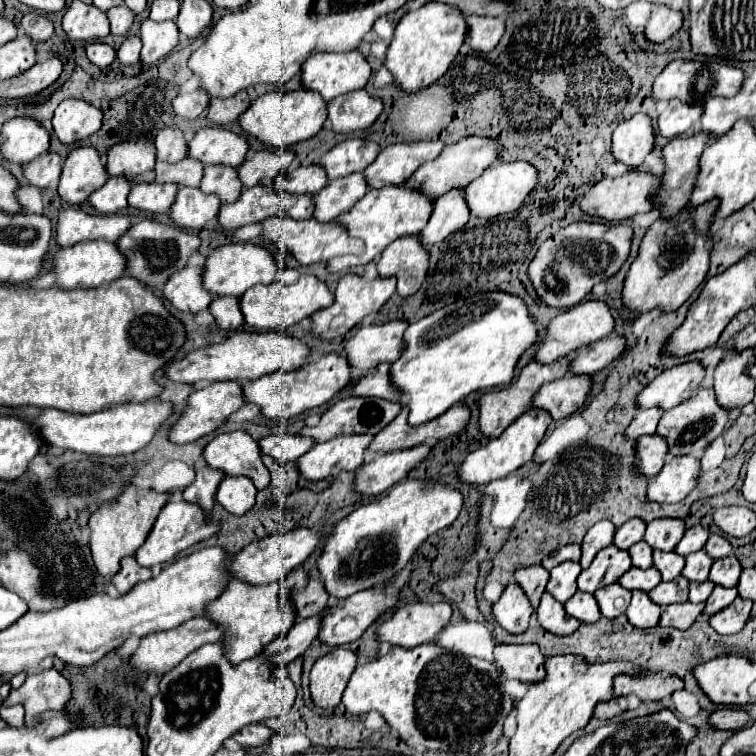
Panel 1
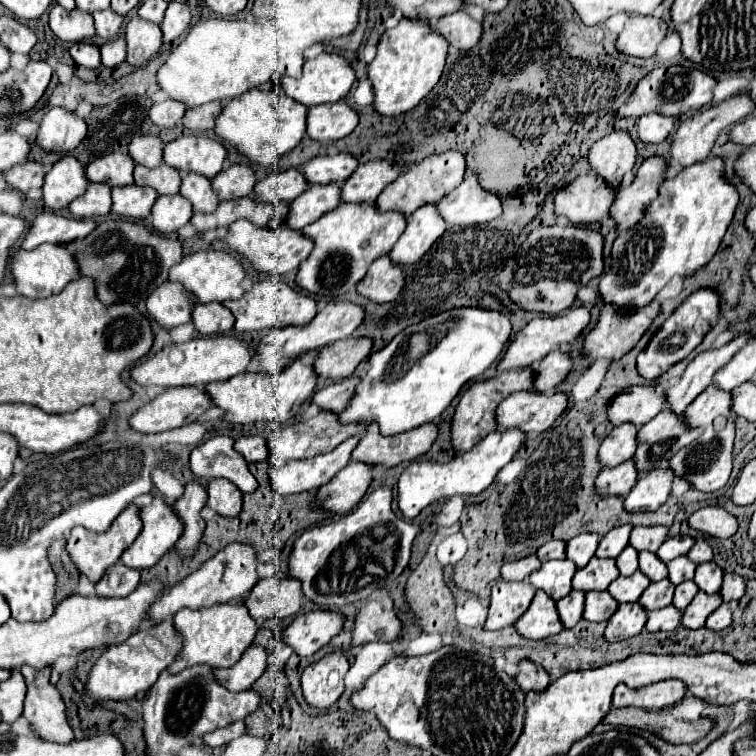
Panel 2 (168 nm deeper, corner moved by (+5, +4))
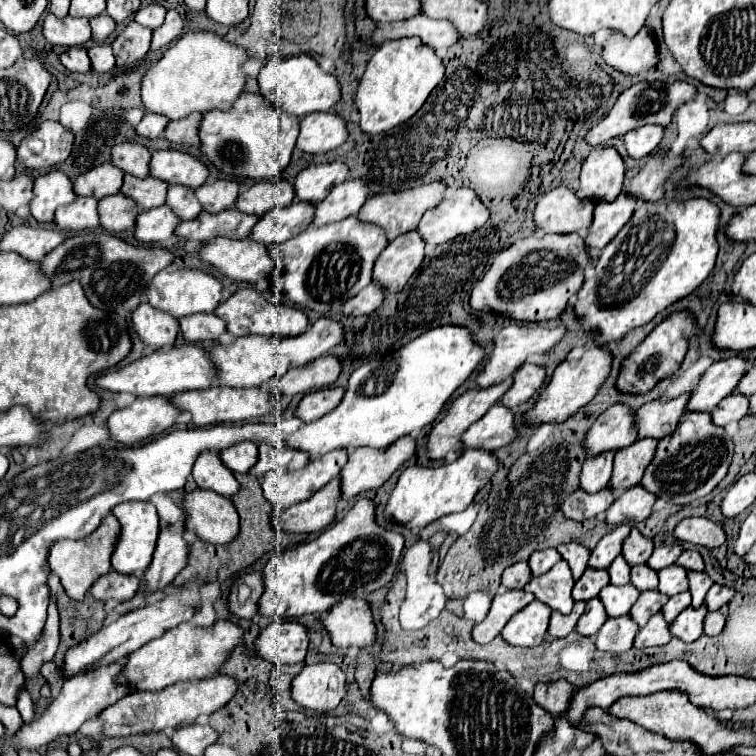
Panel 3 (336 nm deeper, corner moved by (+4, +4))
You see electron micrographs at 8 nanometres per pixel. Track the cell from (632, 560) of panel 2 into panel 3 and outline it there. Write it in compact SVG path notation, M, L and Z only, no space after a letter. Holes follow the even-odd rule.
M617 555L615 557L615 561L609 565L609 583L611 585L627 585L629 583L629 565L623 561L623 557L621 555Z

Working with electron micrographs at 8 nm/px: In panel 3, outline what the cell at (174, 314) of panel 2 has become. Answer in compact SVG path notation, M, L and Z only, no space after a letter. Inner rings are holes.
M139 305L131 315L133 331L139 339L151 349L169 349L175 343L179 333L179 321L175 317L167 317L167 313L159 313L151 309L151 305Z

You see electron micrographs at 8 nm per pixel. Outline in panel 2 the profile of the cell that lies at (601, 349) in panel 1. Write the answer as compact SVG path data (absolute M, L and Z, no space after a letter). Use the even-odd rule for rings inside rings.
M552 351L548 353L540 365L536 365L536 391L550 391L556 389L562 381L568 379L572 371L574 359L568 351Z

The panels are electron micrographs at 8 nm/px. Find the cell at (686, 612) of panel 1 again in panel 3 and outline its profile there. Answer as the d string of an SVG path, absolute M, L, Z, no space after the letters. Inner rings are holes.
M655 613L649 619L649 623L643 629L639 629L633 647L637 647L637 649L643 649L643 647L661 647L661 645L667 645L669 641L671 641L669 625L663 621L661 613Z

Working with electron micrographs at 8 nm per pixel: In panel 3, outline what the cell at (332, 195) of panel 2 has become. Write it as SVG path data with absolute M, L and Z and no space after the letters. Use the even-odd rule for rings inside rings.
M293 201L289 207L273 208L259 217L249 237L261 245L283 243L305 231L313 221L313 213L311 205L299 205L299 201Z

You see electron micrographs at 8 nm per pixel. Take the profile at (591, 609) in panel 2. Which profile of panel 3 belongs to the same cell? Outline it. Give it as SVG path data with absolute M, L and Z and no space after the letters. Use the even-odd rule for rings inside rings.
M595 597L595 599L591 599L589 603L587 603L587 607L585 607L585 613L583 613L583 617L579 619L579 623L577 623L577 633L579 635L583 635L583 637L593 637L599 629L601 629L601 625L607 621L607 613L603 613L603 605L601 605L601 601Z

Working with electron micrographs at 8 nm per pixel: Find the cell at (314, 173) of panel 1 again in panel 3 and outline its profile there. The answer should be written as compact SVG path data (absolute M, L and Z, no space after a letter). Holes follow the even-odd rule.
M282 178L269 183L269 181L256 182L247 192L238 196L235 209L259 217L267 210L275 207L286 207L291 204L291 183Z

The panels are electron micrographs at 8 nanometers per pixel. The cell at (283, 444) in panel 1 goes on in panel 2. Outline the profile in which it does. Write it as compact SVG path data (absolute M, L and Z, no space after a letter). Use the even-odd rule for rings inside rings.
M240 437L240 439L236 439L234 447L250 463L266 461L268 459L268 447L266 447L266 439L264 437Z

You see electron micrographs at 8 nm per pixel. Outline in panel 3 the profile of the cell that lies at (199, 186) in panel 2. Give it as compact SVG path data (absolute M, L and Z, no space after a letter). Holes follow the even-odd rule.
M169 185L165 203L181 221L195 219L201 213L199 201L195 201L195 193L191 189L183 189L181 185Z

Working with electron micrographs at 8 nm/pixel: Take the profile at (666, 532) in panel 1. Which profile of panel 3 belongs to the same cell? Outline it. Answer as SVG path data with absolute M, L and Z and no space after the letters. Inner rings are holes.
M631 529L631 533L625 537L623 549L621 549L621 555L625 557L625 561L631 567L641 565L651 557L651 553L653 553L653 541L643 537L637 529Z

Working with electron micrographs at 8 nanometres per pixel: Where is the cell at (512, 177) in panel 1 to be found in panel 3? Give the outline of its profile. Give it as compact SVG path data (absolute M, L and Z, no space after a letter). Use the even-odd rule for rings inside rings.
M463 187L463 189L457 189L451 197L443 199L435 209L427 211L417 227L417 233L421 235L421 239L427 245L441 245L441 243L455 239L455 235L469 235L469 233L477 231L479 227L485 225L487 219L489 219L487 207L479 201L479 197L475 197L473 189Z

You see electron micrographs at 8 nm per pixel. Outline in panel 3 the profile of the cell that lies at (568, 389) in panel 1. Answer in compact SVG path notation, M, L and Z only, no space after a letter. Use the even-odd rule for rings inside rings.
M495 405L485 413L485 417L481 417L461 435L461 445L463 449L495 451L503 445L509 445L513 439L513 411Z

